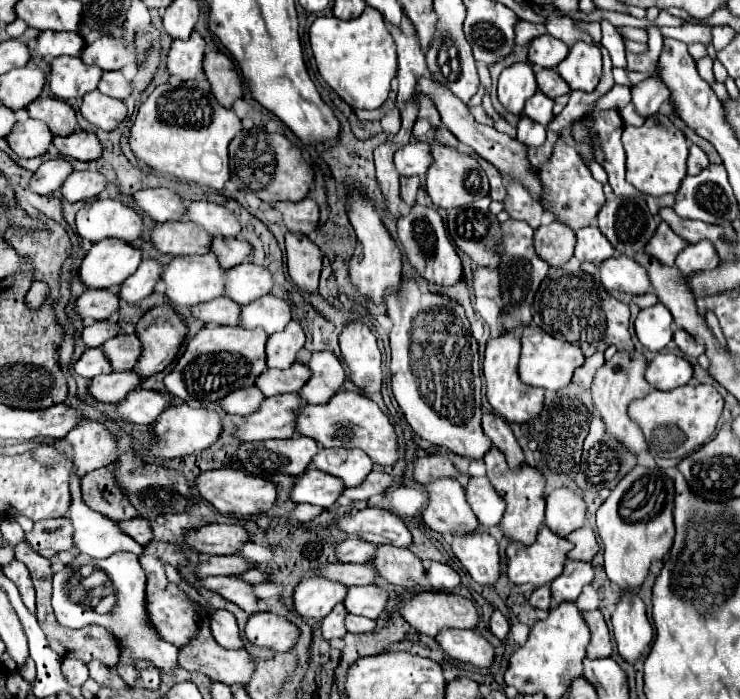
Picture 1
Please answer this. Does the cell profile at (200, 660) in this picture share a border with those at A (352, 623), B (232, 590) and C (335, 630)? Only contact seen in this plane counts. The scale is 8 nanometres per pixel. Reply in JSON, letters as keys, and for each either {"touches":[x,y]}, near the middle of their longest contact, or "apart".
{"A":"apart","B":"apart","C":"apart"}

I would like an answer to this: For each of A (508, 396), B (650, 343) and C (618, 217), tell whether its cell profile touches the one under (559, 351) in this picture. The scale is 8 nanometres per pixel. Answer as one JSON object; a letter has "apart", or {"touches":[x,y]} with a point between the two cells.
{"A":{"touches":[518,373]},"B":"apart","C":"apart"}

